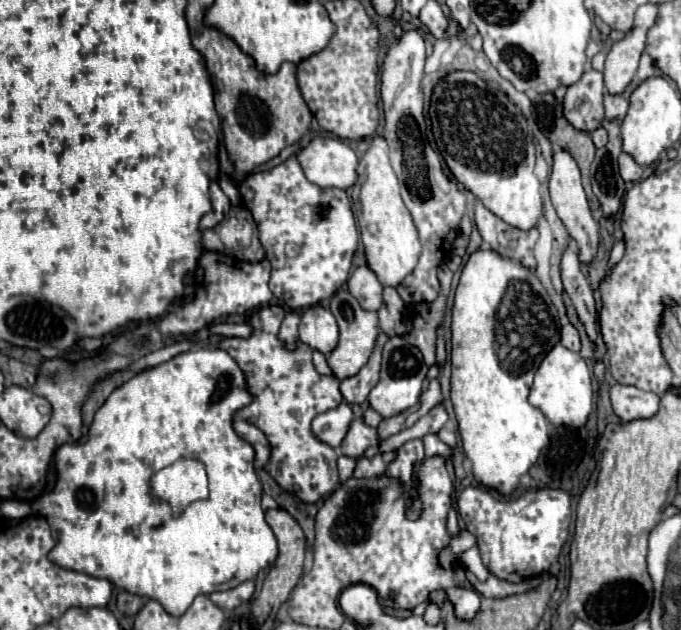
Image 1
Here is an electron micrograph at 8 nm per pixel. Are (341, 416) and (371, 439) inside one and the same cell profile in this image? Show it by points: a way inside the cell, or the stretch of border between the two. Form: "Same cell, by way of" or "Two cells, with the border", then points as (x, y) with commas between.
Two cells, with the border (339, 449), (340, 445), (342, 444), (343, 438), (345, 438), (345, 436), (347, 435), (351, 422), (354, 420), (354, 417), (356, 415)

